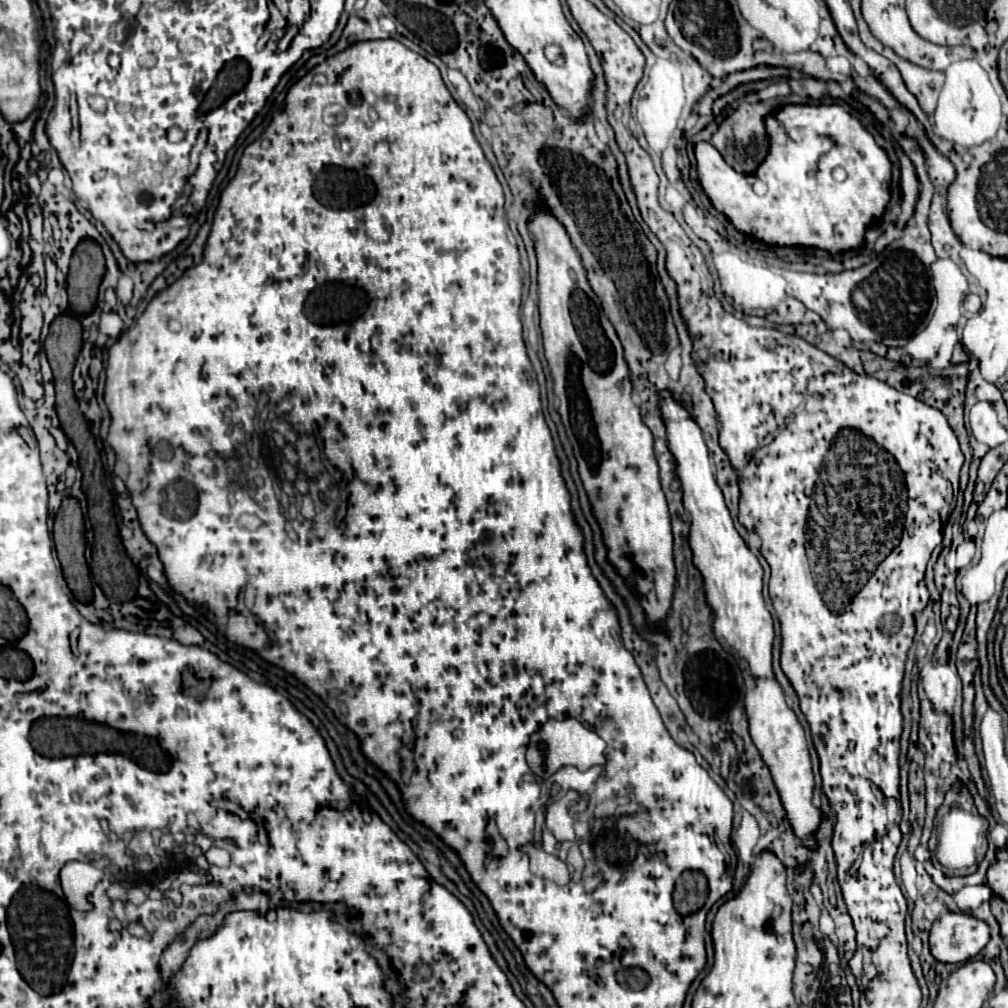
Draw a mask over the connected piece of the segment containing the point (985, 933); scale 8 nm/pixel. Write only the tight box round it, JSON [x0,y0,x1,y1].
[929,912,989,962]

